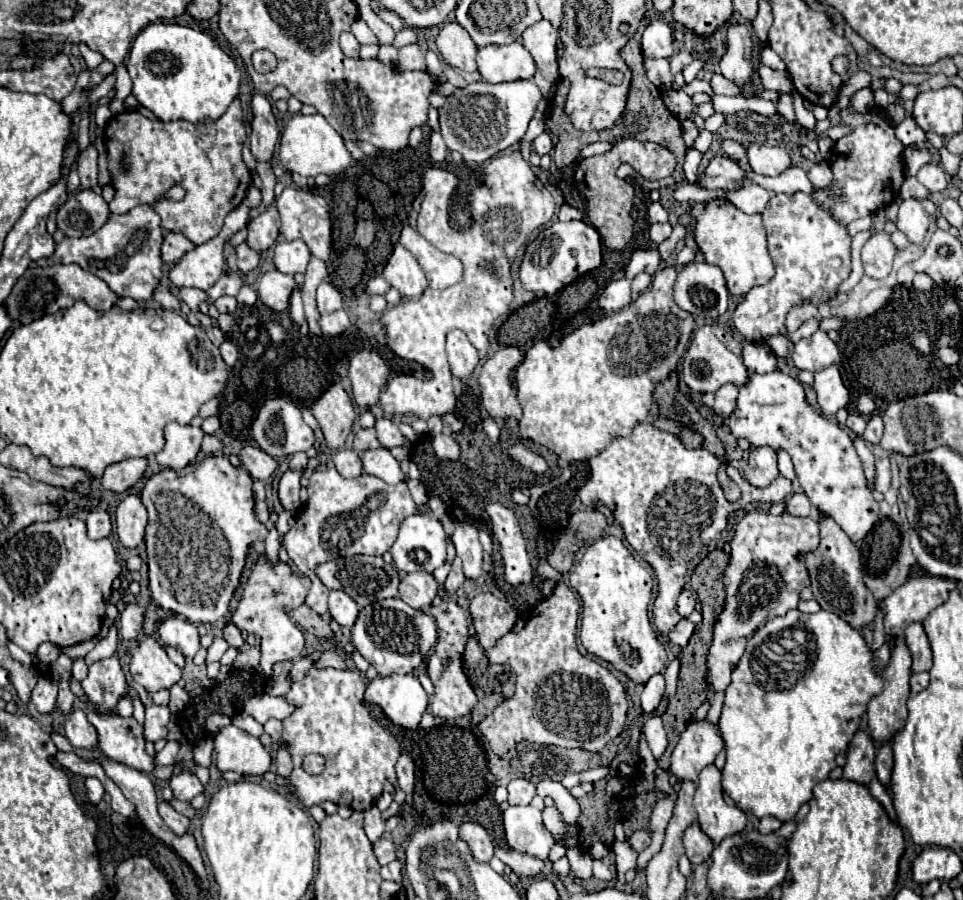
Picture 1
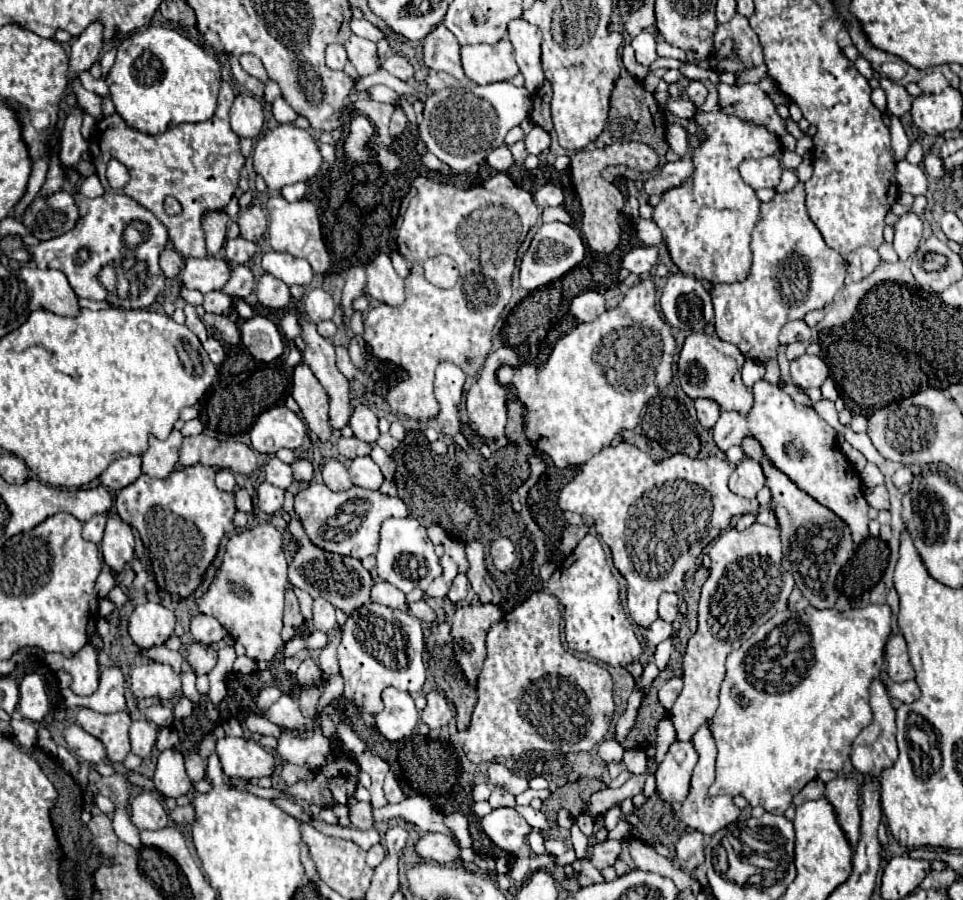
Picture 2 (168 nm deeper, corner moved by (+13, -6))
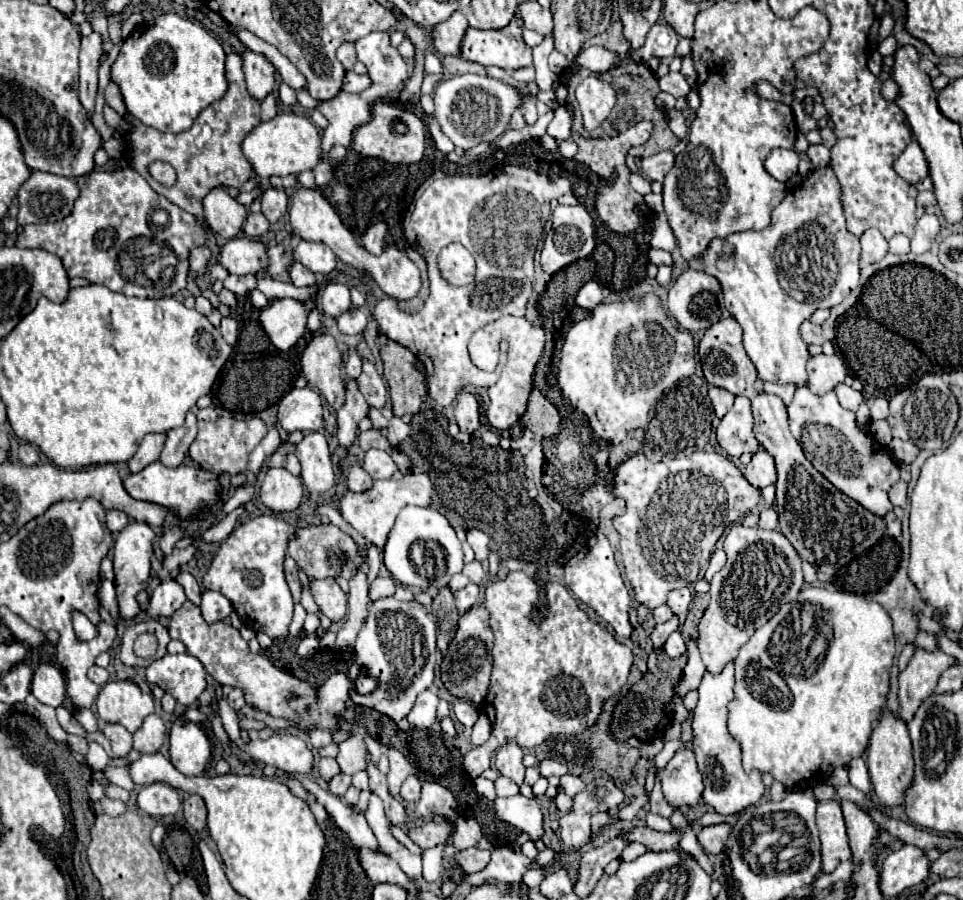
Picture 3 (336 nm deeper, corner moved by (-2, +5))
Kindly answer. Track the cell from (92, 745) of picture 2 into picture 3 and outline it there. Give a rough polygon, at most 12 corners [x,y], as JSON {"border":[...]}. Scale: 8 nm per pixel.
{"border":[[106,725],[104,737],[118,757],[132,749],[132,735],[122,725]]}

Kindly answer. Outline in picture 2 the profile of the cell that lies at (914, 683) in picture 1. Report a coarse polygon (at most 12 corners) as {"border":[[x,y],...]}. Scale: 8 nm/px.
{"border":[[915,680],[889,684],[889,696],[909,704],[921,696]]}

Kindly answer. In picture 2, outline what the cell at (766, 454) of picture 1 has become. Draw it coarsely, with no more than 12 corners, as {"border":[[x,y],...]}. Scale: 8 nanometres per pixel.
{"border":[[743,458],[729,488],[737,496],[755,498],[765,486],[757,462]]}

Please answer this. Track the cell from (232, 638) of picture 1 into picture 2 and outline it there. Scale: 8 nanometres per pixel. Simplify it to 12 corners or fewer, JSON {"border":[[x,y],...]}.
{"border":[[213,616],[191,618],[189,632],[197,642],[219,642],[225,628]]}

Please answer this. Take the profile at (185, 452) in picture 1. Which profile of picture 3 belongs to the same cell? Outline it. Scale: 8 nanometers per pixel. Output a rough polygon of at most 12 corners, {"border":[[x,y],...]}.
{"border":[[196,415],[166,433],[160,463],[178,467],[196,439]]}

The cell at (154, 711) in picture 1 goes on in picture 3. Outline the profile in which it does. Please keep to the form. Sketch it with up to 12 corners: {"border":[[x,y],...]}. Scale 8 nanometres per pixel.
{"border":[[156,713],[134,733],[134,749],[156,753],[166,725]]}

